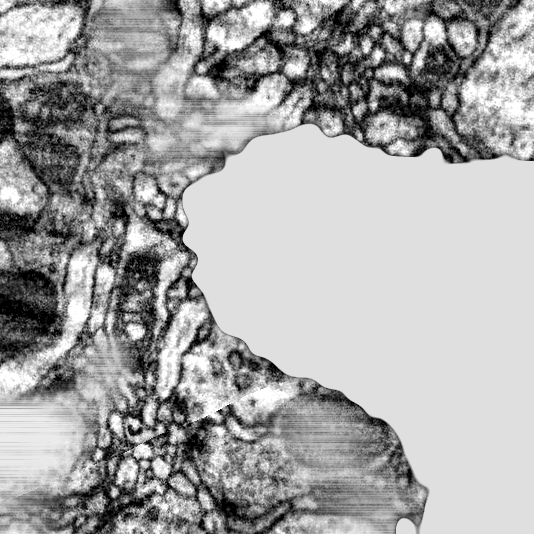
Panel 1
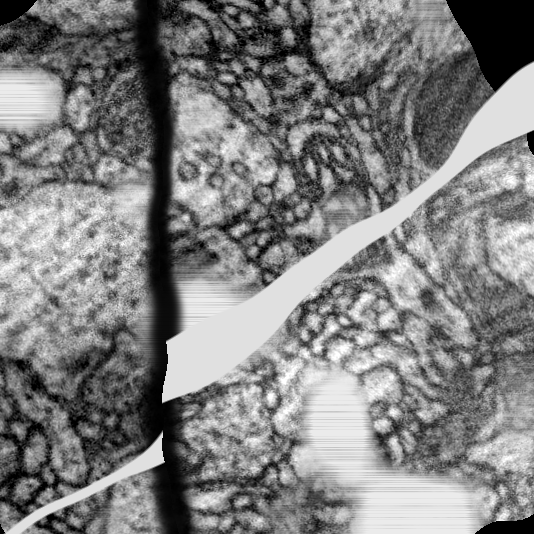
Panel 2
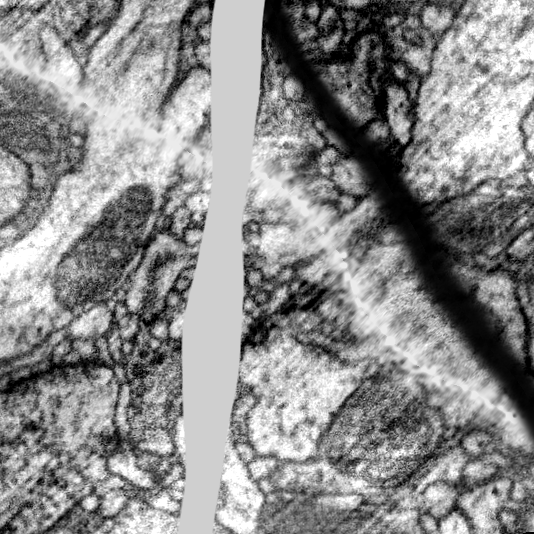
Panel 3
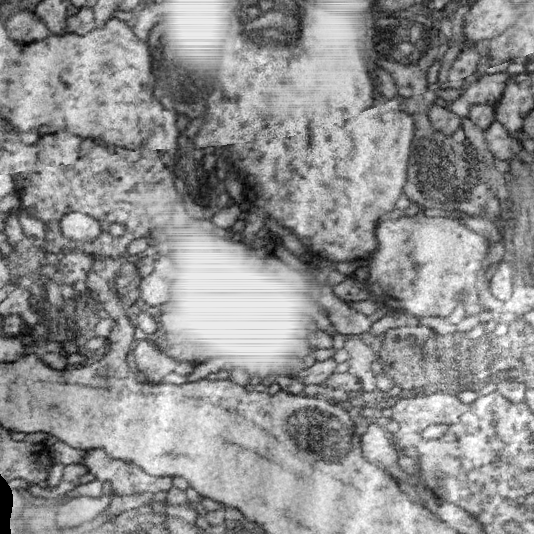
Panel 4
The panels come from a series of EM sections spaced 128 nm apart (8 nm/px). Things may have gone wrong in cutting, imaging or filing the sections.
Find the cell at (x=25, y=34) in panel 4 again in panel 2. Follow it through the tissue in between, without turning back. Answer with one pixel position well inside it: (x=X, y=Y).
(x=67, y=458)

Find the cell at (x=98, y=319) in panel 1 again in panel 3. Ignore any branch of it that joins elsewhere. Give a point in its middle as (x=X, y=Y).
(x=97, y=322)

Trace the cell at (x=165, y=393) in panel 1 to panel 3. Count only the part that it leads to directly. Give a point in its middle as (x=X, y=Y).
(x=240, y=514)

